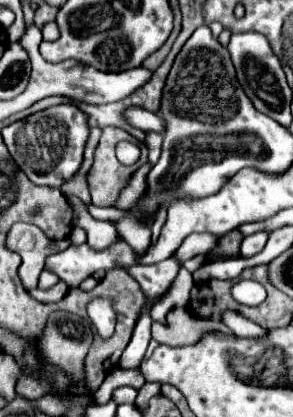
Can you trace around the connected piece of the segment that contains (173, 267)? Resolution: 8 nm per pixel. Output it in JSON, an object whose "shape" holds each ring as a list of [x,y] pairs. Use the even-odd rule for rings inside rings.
{"shape":[[[168,260],[168,264],[160,262],[160,264],[154,264],[154,266],[134,266],[128,272],[140,282],[148,300],[152,300],[152,298],[156,298],[158,294],[164,294],[170,288],[172,280],[178,276],[180,266],[182,264],[178,260]]]}

